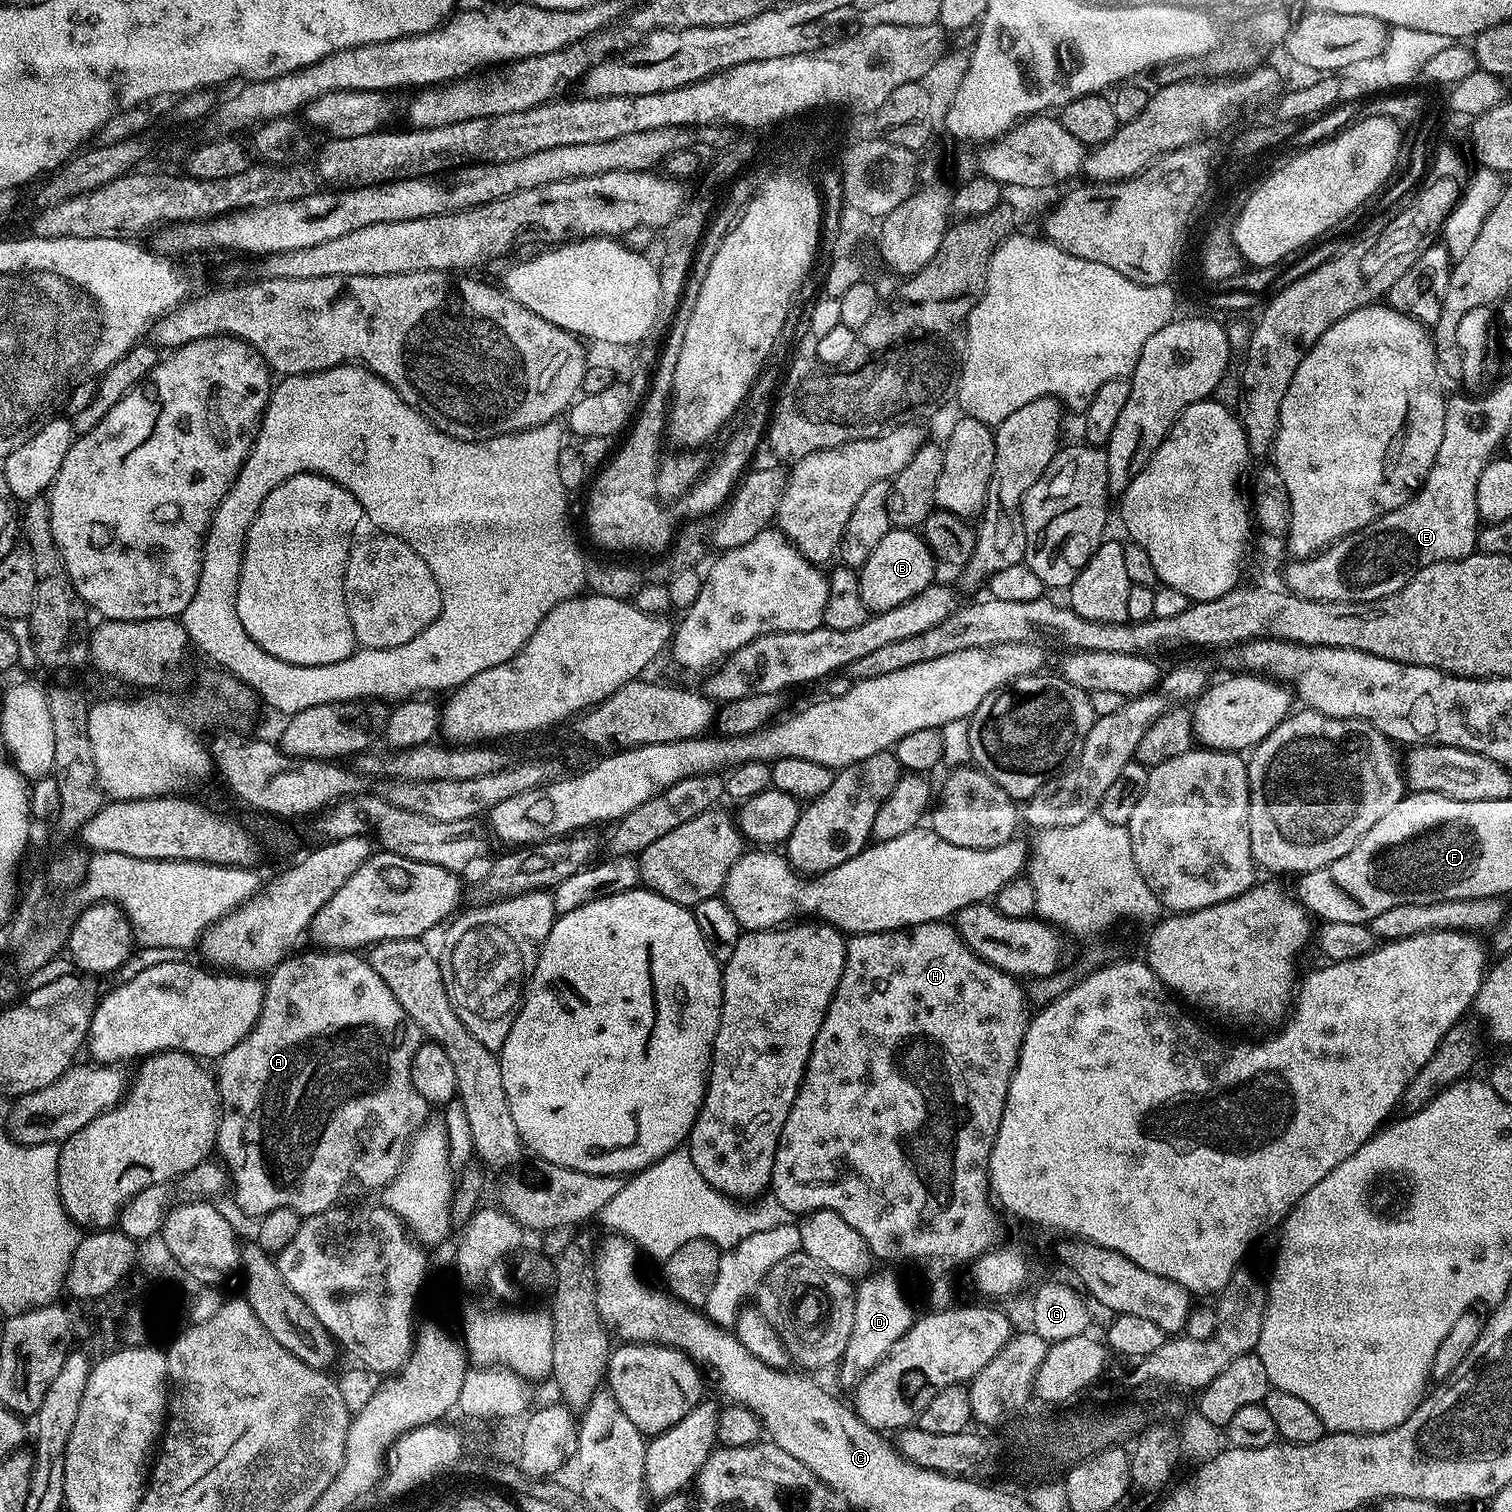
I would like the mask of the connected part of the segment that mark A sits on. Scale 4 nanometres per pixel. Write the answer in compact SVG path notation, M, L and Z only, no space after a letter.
M352 950L316 951L320 952L304 952L301 956L289 954L271 969L267 977L269 980L264 984L264 1001L256 1025L250 1030L250 1034L246 1034L246 1038L242 1038L242 1042L238 1042L238 1046L231 1048L218 1060L220 1128L216 1132L216 1148L218 1154L220 1152L224 1158L222 1162L230 1175L231 1185L233 1182L236 1186L237 1206L253 1218L265 1216L270 1214L270 1210L279 1208L294 1210L301 1218L313 1216L333 1207L339 1201L336 1199L347 1190L348 1184L361 1184L364 1188L383 1190L398 1174L413 1136L429 1119L430 1105L414 1086L412 1077L412 1063L422 1043L422 1033L414 1018L410 1018L410 1014L402 1010L402 1002L398 1002L390 986L386 986L386 982L382 982L382 978L374 974L363 955Z

